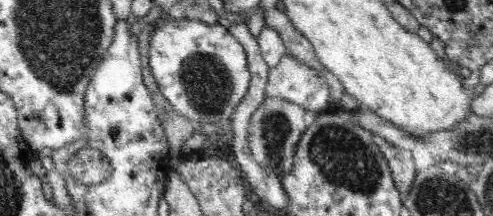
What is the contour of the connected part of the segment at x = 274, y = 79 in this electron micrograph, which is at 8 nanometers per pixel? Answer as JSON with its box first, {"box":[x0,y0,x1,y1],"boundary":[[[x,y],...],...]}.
{"box":[265,54,330,113],"boundary":[[[284,54],[279,66],[269,70],[265,98],[281,98],[320,113],[330,103],[328,84],[318,71],[291,54]]]}

